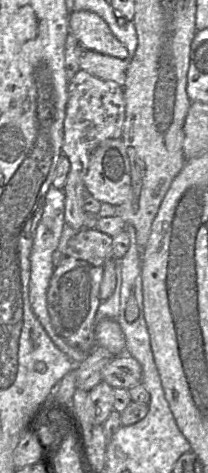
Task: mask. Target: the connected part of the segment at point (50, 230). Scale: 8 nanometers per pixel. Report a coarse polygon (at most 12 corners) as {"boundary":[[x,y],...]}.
{"boundary":[[51,185],[30,253],[29,302],[72,363],[88,354],[67,344],[52,323],[47,291],[65,225],[65,195]]}

